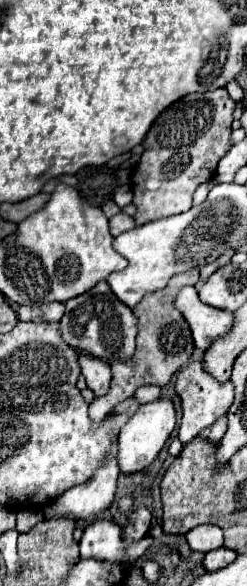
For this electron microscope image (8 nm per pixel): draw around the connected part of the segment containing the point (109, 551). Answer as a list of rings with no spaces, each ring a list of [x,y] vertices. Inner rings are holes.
[[[98,518],[96,522],[88,524],[84,530],[84,536],[80,540],[80,556],[94,558],[94,560],[106,560],[112,564],[134,566],[138,556],[142,556],[150,548],[150,544],[152,540],[144,538],[136,544],[124,546],[120,526],[114,520]]]

